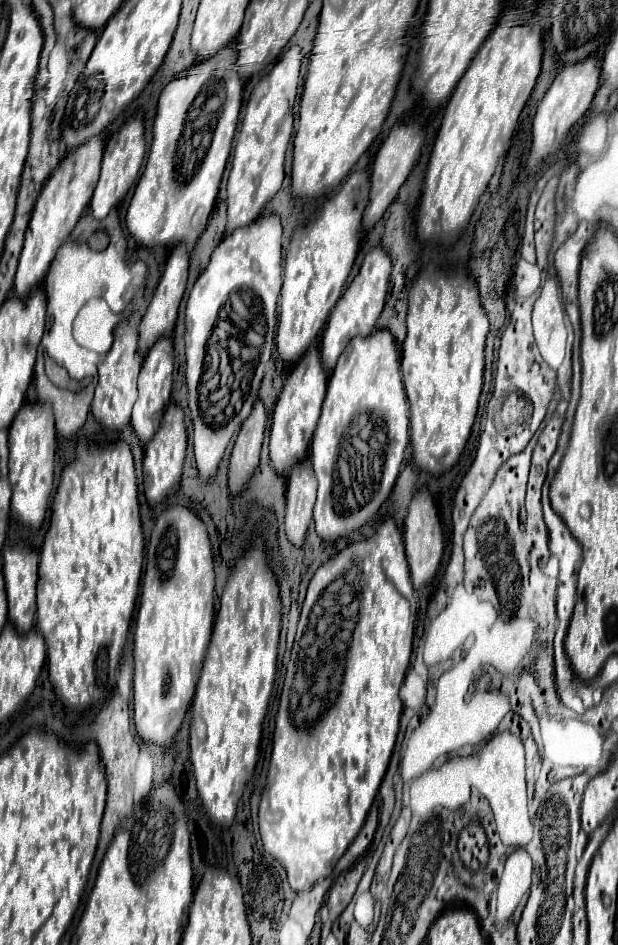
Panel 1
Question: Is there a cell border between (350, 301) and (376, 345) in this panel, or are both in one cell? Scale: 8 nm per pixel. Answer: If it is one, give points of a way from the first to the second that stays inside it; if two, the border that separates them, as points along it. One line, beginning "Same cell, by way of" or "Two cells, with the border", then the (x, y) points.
Two cells, with the border (329, 373), (336, 368), (340, 355), (350, 344), (351, 340), (357, 336), (369, 337), (375, 330)

